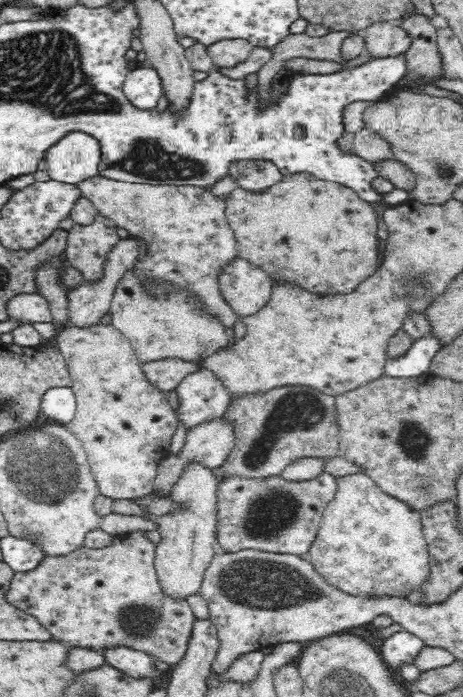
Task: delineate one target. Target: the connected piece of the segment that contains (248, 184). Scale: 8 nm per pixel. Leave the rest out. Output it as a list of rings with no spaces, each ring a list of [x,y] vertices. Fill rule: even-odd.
[[[246,161],[235,171],[240,188],[250,191],[266,191],[285,180],[280,169],[269,161]]]

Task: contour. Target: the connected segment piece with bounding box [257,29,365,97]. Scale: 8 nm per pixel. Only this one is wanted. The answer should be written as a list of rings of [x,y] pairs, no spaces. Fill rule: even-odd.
[[[365,29],[354,32],[339,30],[338,32],[330,32],[328,36],[322,36],[322,38],[310,37],[306,33],[290,34],[286,40],[282,40],[280,44],[274,46],[274,56],[257,72],[262,97],[265,95],[267,82],[272,80],[280,70],[284,70],[284,64],[288,60],[311,58],[314,60],[332,59],[342,62],[339,60],[340,44],[353,35],[360,35],[363,38],[364,32]]]

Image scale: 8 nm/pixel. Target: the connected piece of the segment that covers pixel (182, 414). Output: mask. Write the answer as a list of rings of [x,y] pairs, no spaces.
[[[201,367],[194,374],[186,376],[176,392],[180,401],[177,416],[188,429],[221,418],[235,398],[234,391],[224,383],[224,379],[208,367]]]

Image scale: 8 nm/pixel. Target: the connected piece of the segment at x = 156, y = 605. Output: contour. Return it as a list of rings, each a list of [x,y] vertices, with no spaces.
[[[126,529],[114,533],[109,543],[99,549],[87,550],[80,546],[63,555],[47,555],[36,570],[28,574],[15,572],[11,604],[32,614],[44,629],[73,647],[104,651],[129,648],[149,654],[161,667],[175,666],[183,657],[195,613],[184,595],[168,593],[156,570],[156,550],[148,530]]]

